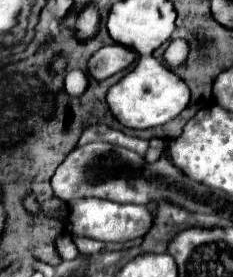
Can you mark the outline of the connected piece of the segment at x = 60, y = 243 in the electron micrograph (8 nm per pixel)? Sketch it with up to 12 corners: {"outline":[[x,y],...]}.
{"outline":[[68,233],[54,239],[62,261],[78,257],[78,249]]}

